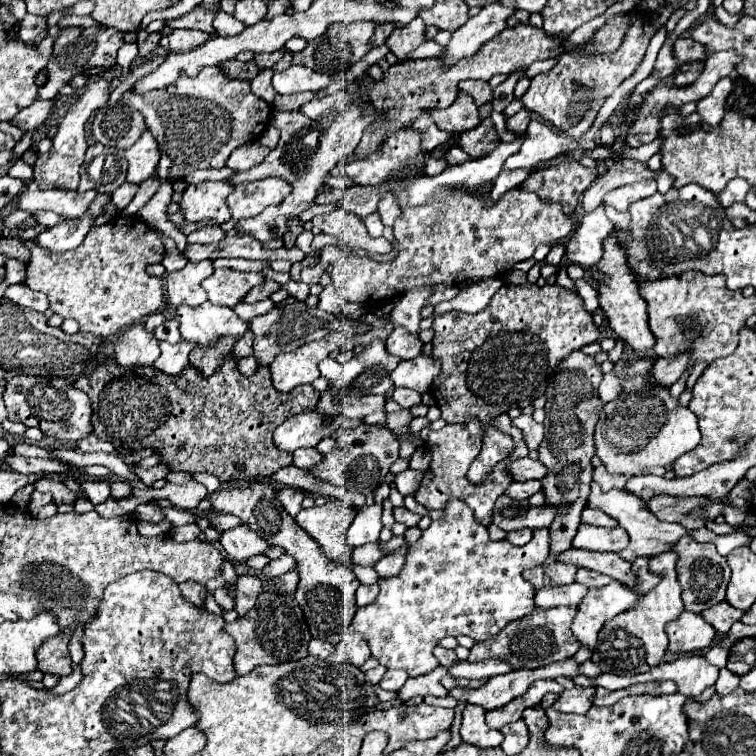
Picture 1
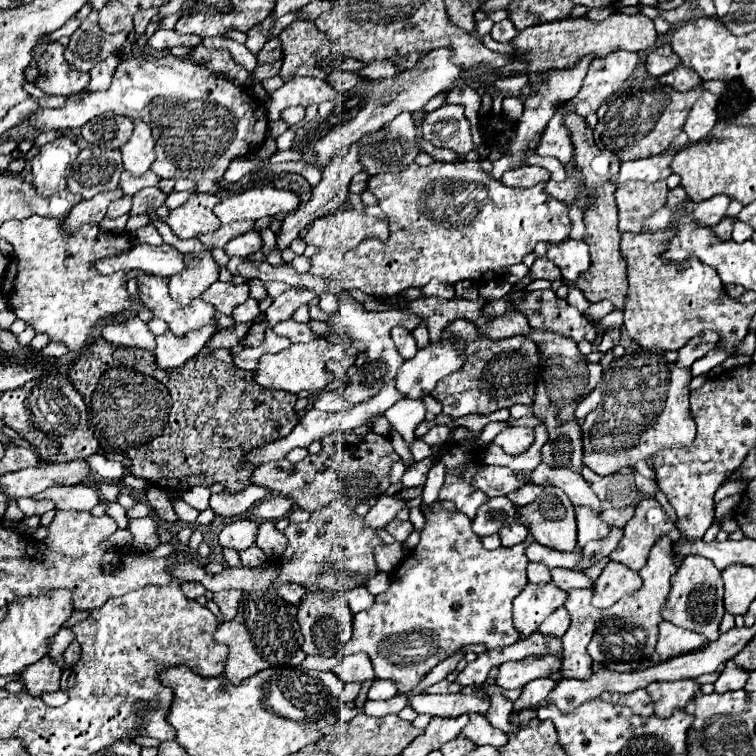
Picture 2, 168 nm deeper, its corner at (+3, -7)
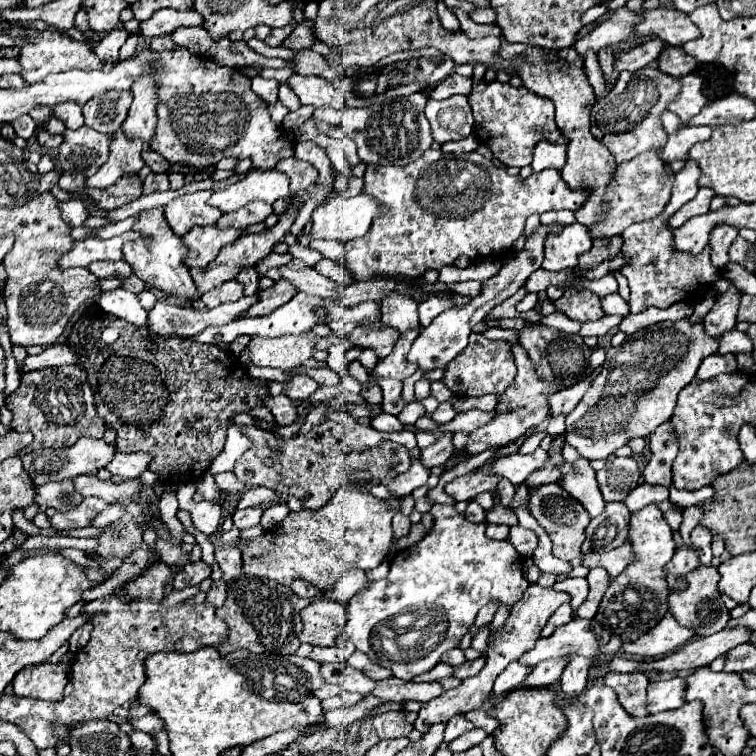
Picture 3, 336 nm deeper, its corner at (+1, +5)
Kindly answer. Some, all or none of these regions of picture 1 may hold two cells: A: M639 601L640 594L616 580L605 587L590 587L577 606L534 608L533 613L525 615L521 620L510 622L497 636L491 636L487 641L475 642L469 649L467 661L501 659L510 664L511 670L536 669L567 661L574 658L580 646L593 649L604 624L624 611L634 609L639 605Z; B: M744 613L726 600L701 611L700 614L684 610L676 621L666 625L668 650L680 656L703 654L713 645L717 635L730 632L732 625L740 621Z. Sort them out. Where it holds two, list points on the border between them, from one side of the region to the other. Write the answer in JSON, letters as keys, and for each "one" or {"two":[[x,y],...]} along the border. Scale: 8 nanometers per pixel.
{"A":{"two":[[577,605],[570,627],[571,632],[581,645]]},"B":{"two":[[698,614],[709,624],[718,634]]}}

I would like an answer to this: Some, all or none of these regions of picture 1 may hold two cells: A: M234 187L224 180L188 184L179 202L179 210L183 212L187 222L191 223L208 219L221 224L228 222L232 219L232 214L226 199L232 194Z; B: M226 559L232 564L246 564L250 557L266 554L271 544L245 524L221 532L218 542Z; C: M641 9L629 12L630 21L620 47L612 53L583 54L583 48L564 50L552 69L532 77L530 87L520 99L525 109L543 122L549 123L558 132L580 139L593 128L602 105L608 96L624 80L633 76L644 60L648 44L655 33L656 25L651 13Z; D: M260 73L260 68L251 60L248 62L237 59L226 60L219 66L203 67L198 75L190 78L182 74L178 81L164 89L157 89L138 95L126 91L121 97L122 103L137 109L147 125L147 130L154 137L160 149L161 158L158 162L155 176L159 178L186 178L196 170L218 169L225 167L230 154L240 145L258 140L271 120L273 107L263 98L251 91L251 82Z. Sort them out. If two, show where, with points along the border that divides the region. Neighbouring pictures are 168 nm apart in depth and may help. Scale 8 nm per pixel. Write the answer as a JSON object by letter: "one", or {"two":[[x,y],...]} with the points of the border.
{"A":"one","B":"one","C":"one","D":{"two":[[219,66],[219,69],[229,78],[251,81]]}}

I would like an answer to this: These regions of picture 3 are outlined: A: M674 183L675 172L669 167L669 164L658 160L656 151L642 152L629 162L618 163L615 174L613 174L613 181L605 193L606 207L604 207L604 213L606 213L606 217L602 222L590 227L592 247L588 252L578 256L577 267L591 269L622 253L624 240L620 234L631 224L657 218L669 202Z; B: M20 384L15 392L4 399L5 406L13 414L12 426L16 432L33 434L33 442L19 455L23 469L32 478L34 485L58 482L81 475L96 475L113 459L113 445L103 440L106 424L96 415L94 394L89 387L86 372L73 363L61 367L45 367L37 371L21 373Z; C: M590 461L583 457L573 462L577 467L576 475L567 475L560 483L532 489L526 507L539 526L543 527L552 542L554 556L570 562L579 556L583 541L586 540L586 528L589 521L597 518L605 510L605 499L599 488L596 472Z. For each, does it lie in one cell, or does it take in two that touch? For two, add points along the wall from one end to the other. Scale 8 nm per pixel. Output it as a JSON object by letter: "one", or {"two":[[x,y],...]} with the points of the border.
{"A":{"two":[[619,235],[605,235],[592,237]]},"B":{"two":[[102,439],[93,436],[82,436],[67,446],[59,448],[45,447],[25,452]]},"C":{"two":[[560,483],[577,500],[592,518]]}}

